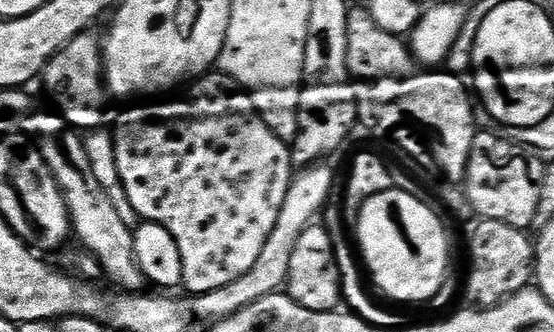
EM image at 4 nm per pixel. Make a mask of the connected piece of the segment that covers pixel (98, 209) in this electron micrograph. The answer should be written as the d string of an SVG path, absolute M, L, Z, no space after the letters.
M63 129L57 134L46 135L38 142L38 149L64 194L74 238L77 238L84 245L81 247L96 259L101 275L105 279L108 277L116 285L113 287L117 291L143 291L146 279L134 252L133 227L122 224L117 210L111 206L100 185L92 179L92 169L88 163L88 155L84 153L81 135L71 129Z

